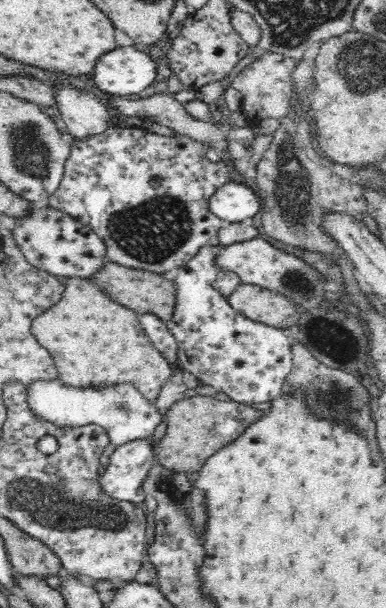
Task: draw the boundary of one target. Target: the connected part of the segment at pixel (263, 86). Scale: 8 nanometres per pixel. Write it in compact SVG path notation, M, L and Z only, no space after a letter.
M263 53L253 63L243 67L232 80L232 87L242 93L241 110L251 123L267 117L281 117L287 113L291 101L289 75L295 67L295 60L279 53Z

